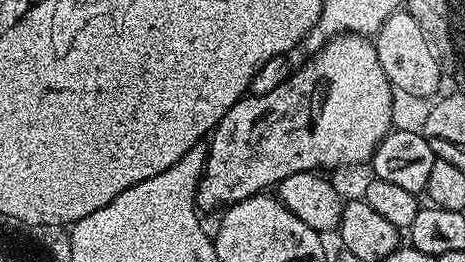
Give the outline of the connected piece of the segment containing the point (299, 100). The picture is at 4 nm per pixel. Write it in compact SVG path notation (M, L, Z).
M343 33L334 39L328 40L319 51L313 52L309 58L310 60L299 71L297 68L291 74L290 79L284 81L284 85L280 85L280 89L272 89L272 93L264 93L263 95L247 94L239 103L232 105L228 109L228 113L224 113L224 117L218 122L218 126L214 128L209 136L206 167L202 171L202 180L198 182L198 189L194 192L194 202L199 212L206 213L206 211L214 210L217 212L229 204L239 203L253 195L261 195L280 181L284 181L284 177L292 177L292 173L326 169L322 167L354 167L357 163L369 164L373 160L374 151L380 145L380 141L392 129L390 119L392 117L394 95L390 81L380 65L380 57L376 53L373 42L365 35Z

